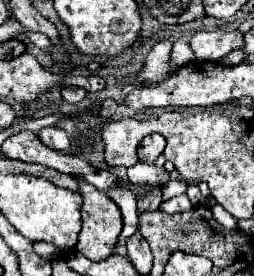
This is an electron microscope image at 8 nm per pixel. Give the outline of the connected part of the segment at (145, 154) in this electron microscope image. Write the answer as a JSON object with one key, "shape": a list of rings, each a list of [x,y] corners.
{"shape":[[[149,134],[139,144],[139,160],[143,162],[155,162],[159,154],[163,154],[165,138],[161,134]]]}

